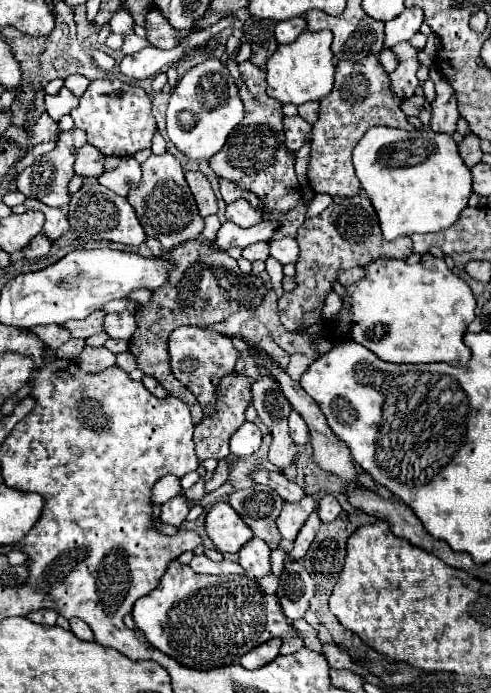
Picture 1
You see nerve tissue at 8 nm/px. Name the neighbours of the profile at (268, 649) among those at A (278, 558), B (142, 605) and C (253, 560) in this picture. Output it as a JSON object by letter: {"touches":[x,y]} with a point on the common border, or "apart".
{"A":"apart","B":{"touches":[259,645]},"C":"apart"}

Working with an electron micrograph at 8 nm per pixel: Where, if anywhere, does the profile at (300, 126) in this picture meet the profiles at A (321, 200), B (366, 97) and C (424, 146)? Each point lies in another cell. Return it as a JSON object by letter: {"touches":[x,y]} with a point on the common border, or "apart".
{"A":"apart","B":{"touches":[311,132]},"C":"apart"}

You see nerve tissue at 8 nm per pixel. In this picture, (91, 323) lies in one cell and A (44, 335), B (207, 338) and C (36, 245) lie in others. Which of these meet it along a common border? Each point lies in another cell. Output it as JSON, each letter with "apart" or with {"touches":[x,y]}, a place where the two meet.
{"A":{"touches":[66,330]},"B":"apart","C":"apart"}

